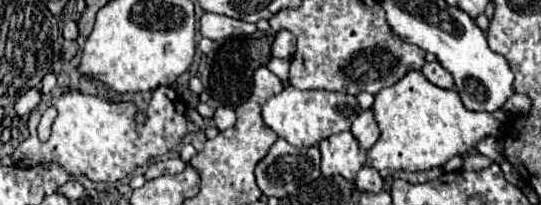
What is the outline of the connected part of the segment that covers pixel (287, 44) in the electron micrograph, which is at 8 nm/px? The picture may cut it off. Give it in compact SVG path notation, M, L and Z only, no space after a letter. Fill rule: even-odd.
M286 29L276 33L274 45L272 45L272 57L280 57L280 59L292 59L296 51L296 41L294 35Z

